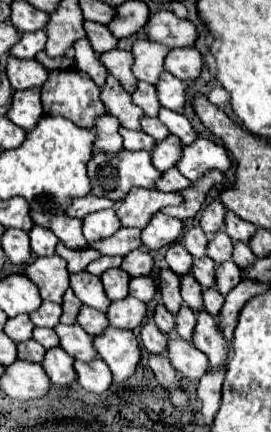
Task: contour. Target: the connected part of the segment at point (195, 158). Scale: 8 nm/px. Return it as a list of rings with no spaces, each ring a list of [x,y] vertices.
[[[197,138],[193,144],[183,146],[181,158],[177,162],[177,170],[191,182],[195,182],[207,170],[221,170],[225,172],[231,166],[231,158],[227,150],[213,140]]]

